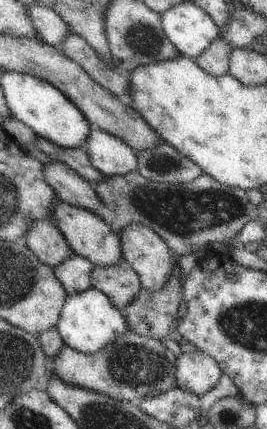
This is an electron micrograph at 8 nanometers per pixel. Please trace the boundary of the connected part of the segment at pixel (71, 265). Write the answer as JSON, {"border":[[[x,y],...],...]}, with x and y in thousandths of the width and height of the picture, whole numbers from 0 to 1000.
{"border":[[[277,592],[202,625],[210,648],[240,667],[251,688],[300,685],[341,669],[337,639],[352,618],[322,601]]]}

